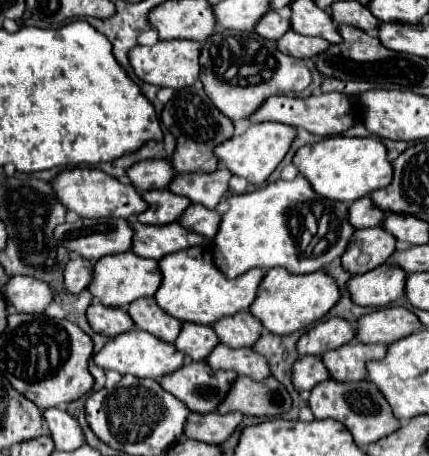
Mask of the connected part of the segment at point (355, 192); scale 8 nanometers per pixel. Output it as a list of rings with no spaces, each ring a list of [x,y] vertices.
[[[329,136],[325,140],[311,144],[311,146],[303,146],[297,150],[293,164],[299,168],[299,172],[311,182],[313,190],[317,194],[321,194],[323,198],[329,200],[341,200],[341,202],[355,202],[367,194],[371,194],[377,188],[385,188],[387,184],[391,184],[393,180],[393,166],[387,158],[387,148],[377,137],[348,137],[348,136]]]

